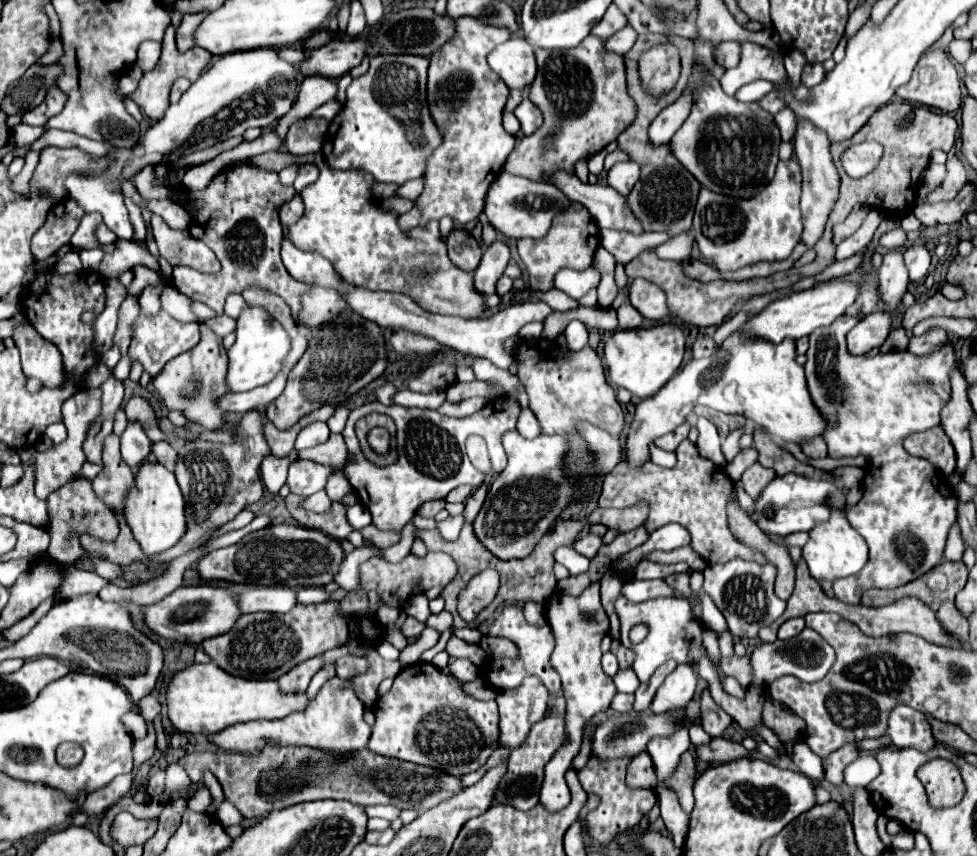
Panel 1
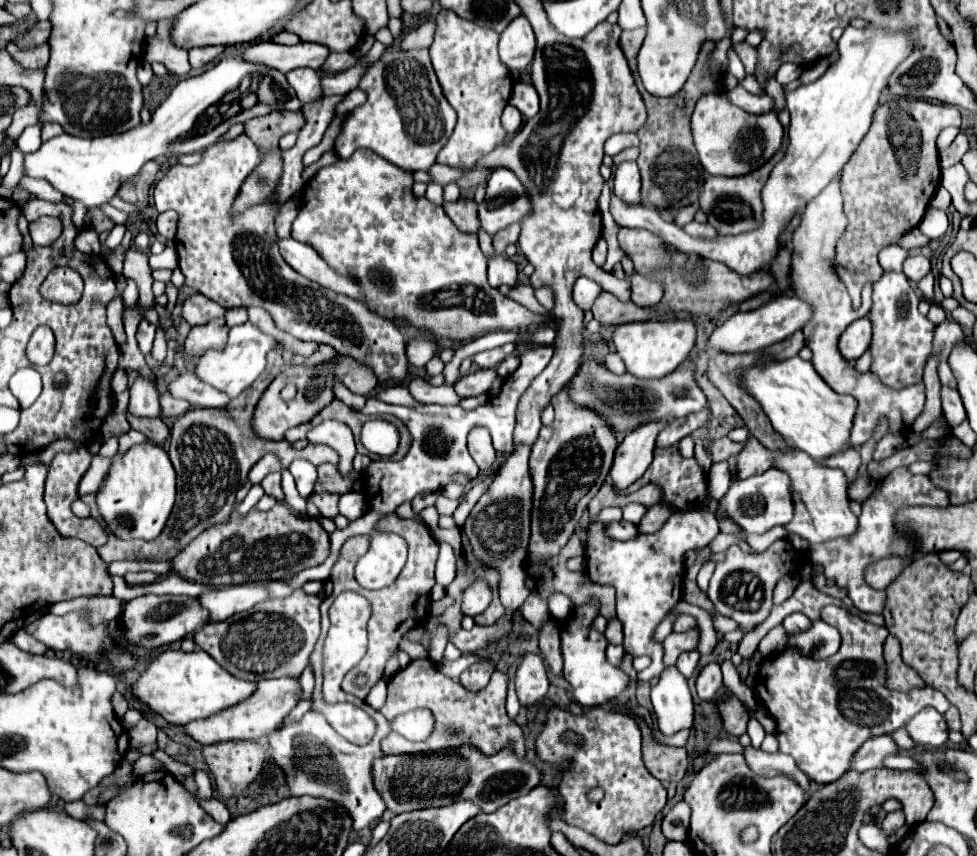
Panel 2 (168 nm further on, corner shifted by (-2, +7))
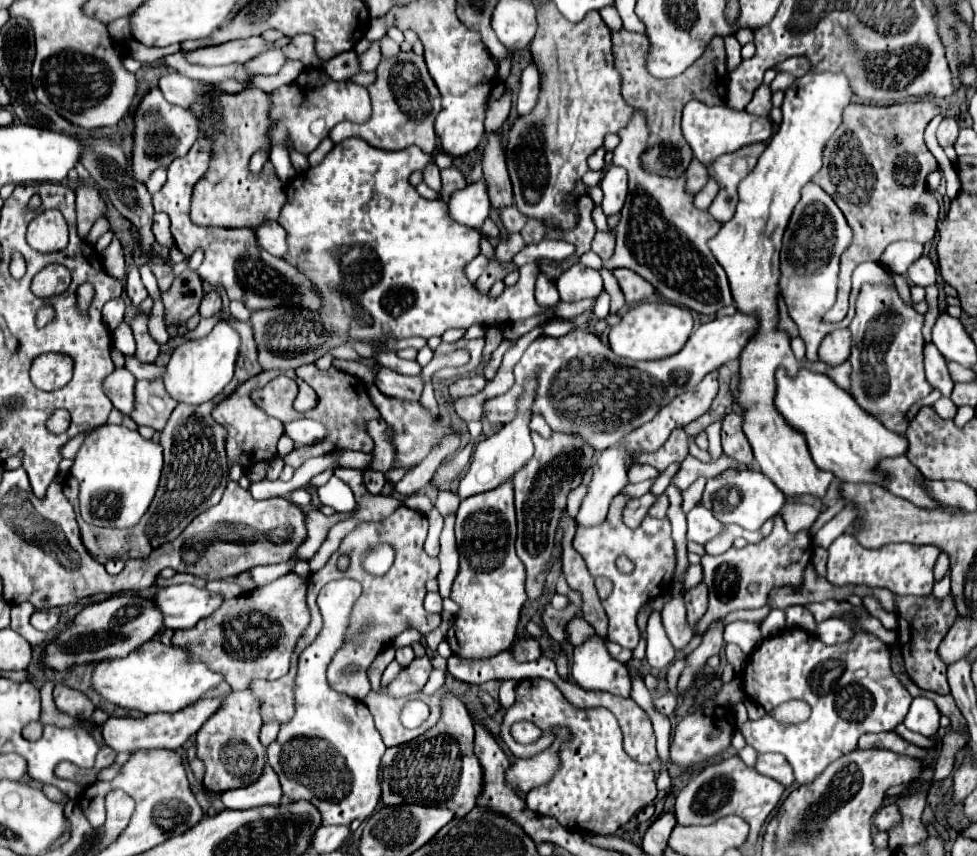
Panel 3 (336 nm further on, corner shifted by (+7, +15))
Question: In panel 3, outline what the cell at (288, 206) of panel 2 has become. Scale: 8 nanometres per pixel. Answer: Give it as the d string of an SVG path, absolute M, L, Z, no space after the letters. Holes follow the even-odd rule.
M247 89L247 93L239 93L239 97L227 97L227 93L207 93L191 113L203 121L203 133L213 137L213 133L223 133L227 137L227 145L223 145L223 153L211 161L211 173L201 177L199 185L195 185L193 201L191 201L191 219L195 225L205 227L251 227L257 229L265 221L277 221L283 205L287 203L283 183L275 173L270 160L263 165L259 175L251 175L247 165L253 153L271 147L269 129L271 121L271 99L261 89Z

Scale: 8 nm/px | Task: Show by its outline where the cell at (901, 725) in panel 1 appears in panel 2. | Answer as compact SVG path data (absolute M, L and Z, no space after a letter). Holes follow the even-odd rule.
M922 709L908 725L906 731L920 747L942 747L948 741L948 725L944 717L932 709Z

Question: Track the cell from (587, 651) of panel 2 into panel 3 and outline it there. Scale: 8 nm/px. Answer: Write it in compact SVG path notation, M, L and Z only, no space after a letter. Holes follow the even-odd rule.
M589 637L581 647L573 649L571 675L573 675L575 683L583 689L601 689L601 691L609 691L619 697L629 697L629 693L631 693L631 677L629 677L627 665L613 661L613 657L607 653L601 637Z

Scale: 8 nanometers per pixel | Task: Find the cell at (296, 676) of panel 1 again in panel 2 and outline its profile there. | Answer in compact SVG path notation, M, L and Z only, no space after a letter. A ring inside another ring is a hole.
M290 677L280 679L266 679L256 683L256 693L248 697L248 701L242 701L240 705L226 709L226 713L218 713L216 717L206 717L204 721L190 721L184 731L188 737L202 745L212 745L218 741L230 741L230 739L260 739L270 735L282 717L298 703L300 685Z

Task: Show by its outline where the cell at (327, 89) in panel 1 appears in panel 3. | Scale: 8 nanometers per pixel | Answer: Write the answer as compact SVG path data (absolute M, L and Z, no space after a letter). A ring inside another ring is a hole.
M273 49L271 53L261 53L259 57L255 57L255 61L249 61L245 65L261 75L277 75L285 65L285 61L287 57L281 53L281 49Z

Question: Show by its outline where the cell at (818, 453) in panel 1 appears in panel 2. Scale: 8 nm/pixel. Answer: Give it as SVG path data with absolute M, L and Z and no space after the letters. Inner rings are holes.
M850 449L850 451L844 451L844 453L840 453L840 455L828 457L828 459L824 461L824 465L828 465L828 467L840 467L840 469L846 473L848 481L854 483L854 481L858 479L860 453L858 453L858 449Z

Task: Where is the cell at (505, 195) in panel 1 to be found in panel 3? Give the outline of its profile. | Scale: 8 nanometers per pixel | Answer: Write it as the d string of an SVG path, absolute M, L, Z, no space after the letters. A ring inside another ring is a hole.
M479 179L473 185L467 185L459 193L453 193L447 207L455 221L473 229L481 229L491 209L485 179Z

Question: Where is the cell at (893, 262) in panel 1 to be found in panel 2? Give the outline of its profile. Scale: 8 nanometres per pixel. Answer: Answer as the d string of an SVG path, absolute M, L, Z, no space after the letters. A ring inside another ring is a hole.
M886 271L880 281L874 283L874 293L872 293L872 309L870 309L870 321L872 321L872 341L870 341L870 355L872 355L872 365L870 371L884 381L890 389L904 389L904 385L914 385L914 381L922 381L922 371L928 359L928 353L932 353L932 337L936 325L928 321L926 315L918 311L918 295L912 291L908 277L904 273L892 273Z

